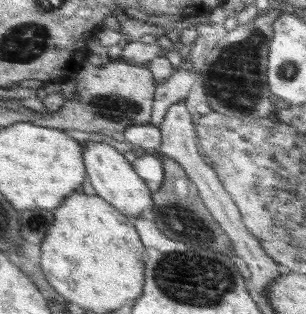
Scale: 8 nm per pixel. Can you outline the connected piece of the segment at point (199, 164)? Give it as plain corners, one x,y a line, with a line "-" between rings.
184,101
173,104
165,114
162,124
158,126
161,130
162,144
156,151
159,155
166,155
172,158
172,160
179,161
184,168
184,173
187,173
188,178
191,178
192,183
199,190
200,199
206,206
211,216
220,224
224,233
227,234
234,247
234,252
248,265
250,270
250,281
254,288
260,291
262,296
267,296
267,289
271,282
274,282
279,278
280,270
279,264
276,263
262,248
260,242
253,236
242,223
242,216
237,208
236,204
232,201
230,194
223,188
222,184
218,182
216,178
216,172
214,168
210,168
200,152
198,152
198,137
194,132
194,126
192,126
192,118
190,118
190,112
186,108

